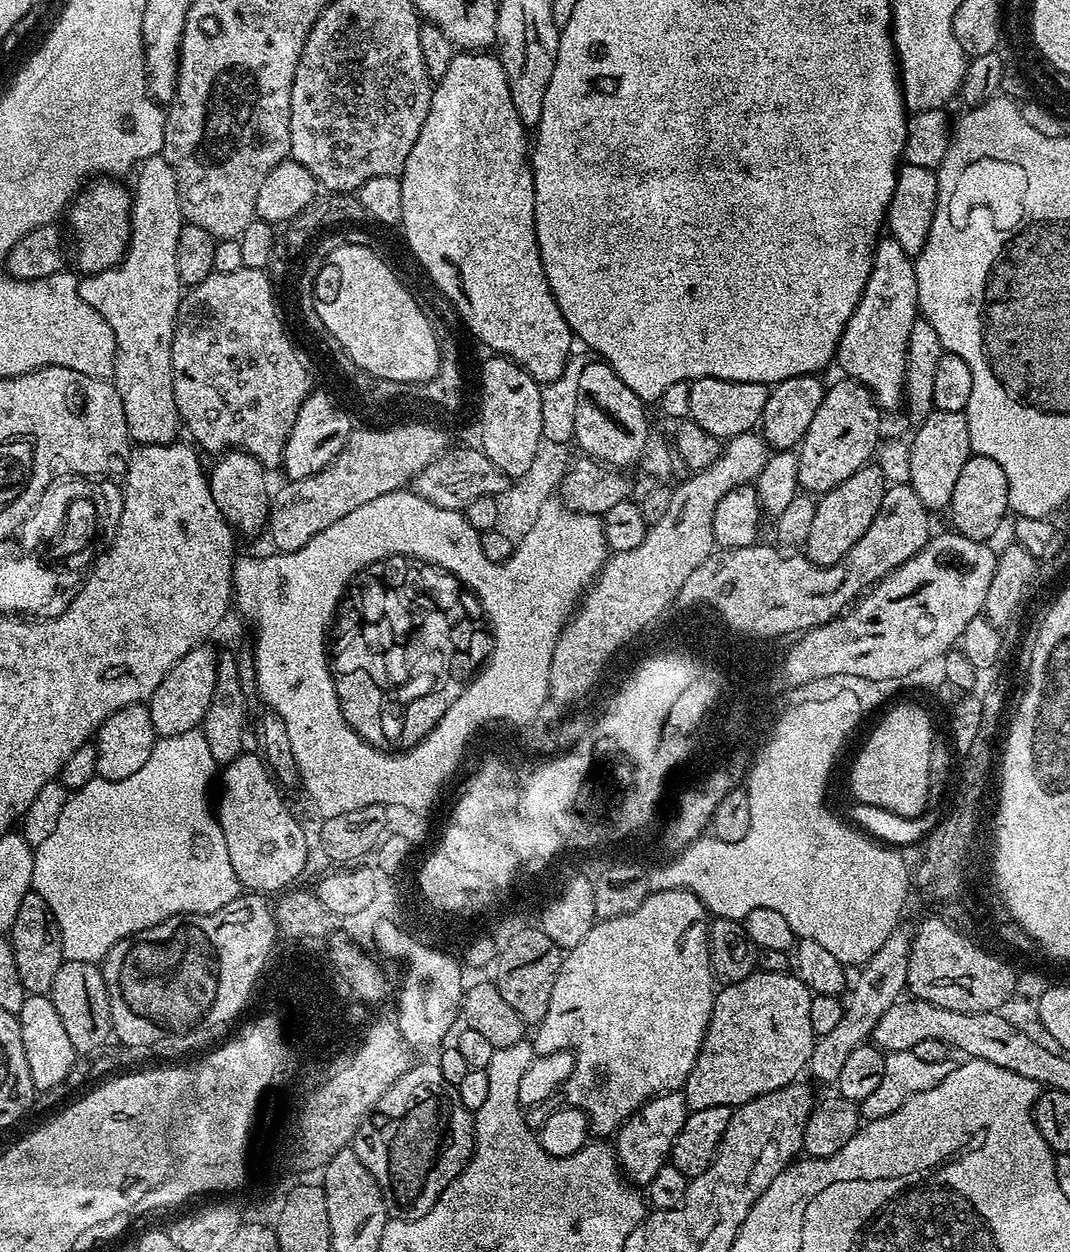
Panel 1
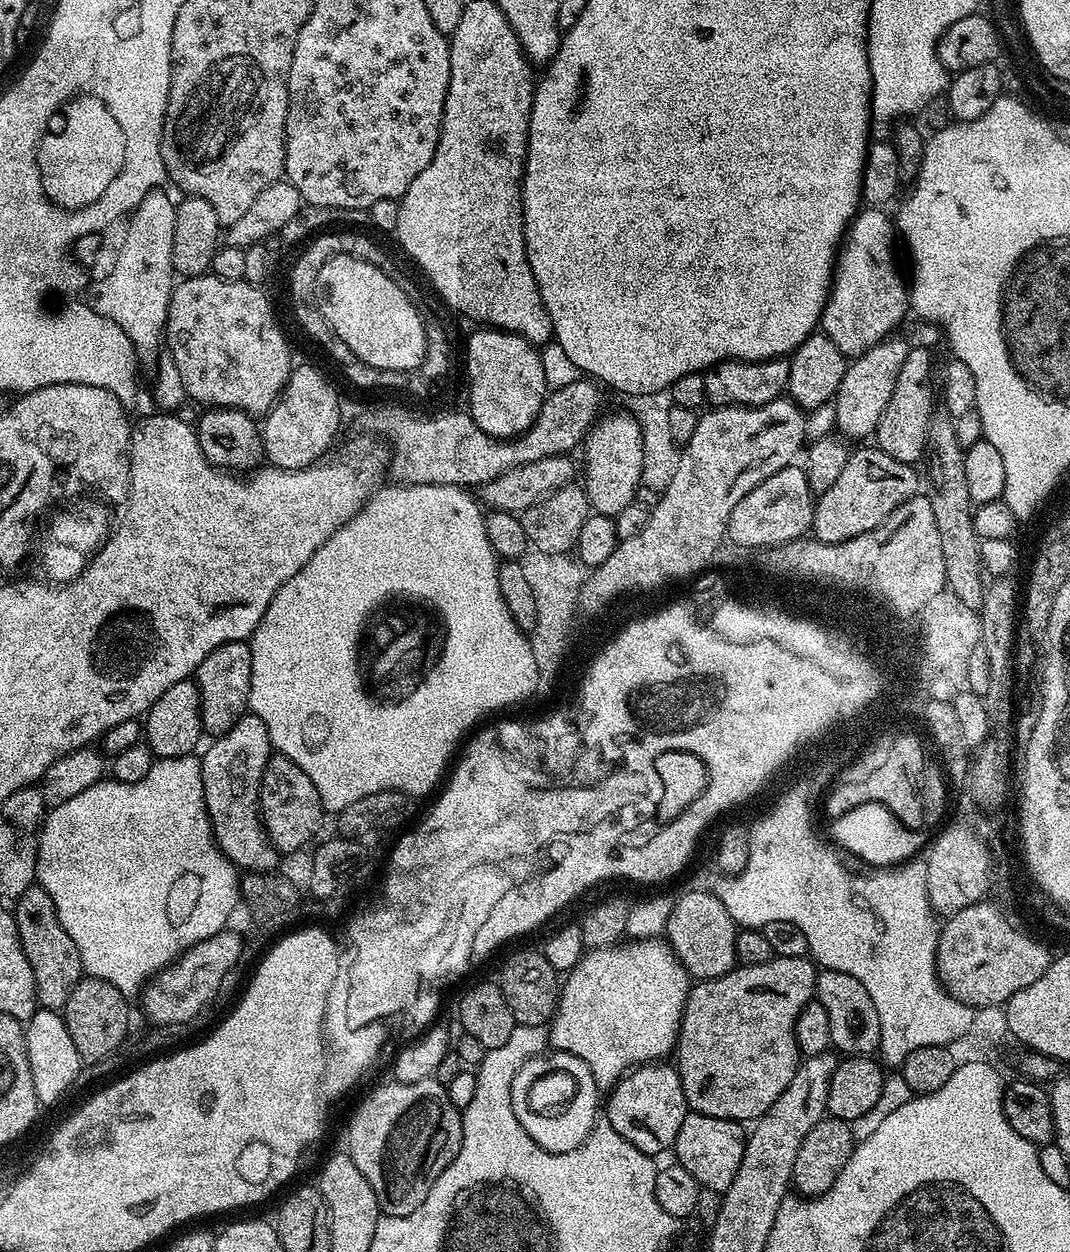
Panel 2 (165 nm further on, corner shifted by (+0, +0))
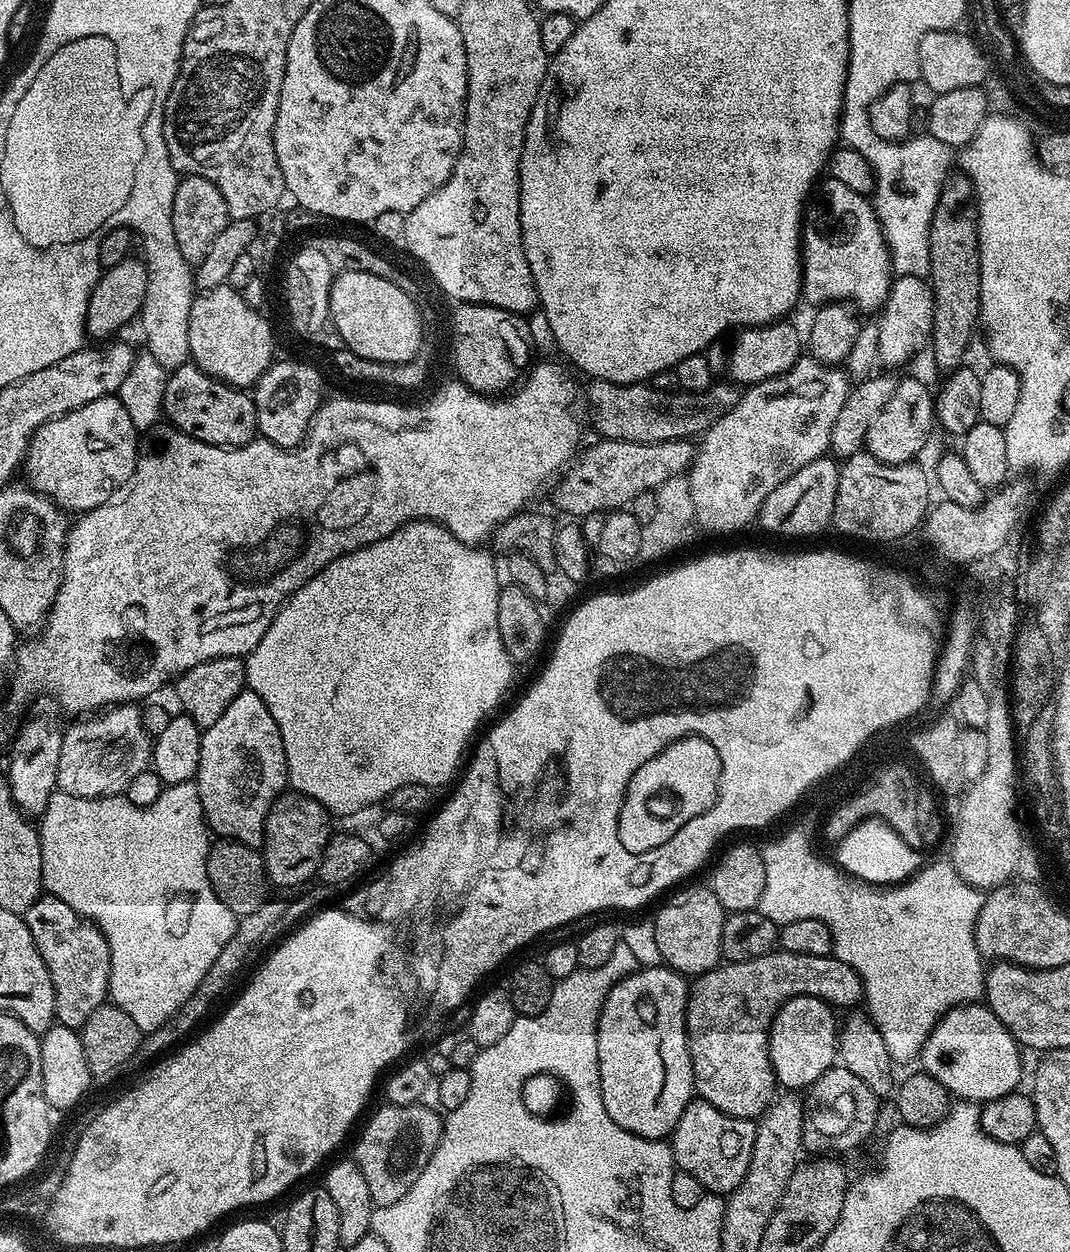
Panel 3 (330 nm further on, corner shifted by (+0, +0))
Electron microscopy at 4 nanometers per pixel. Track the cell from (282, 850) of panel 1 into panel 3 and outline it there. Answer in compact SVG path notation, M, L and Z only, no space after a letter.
M251 690L240 692L238 698L222 710L222 718L218 718L214 726L203 729L194 783L202 798L204 819L217 837L263 849L268 811L289 783L286 750L278 722L274 722L270 710L266 710L266 702L262 702L258 694Z

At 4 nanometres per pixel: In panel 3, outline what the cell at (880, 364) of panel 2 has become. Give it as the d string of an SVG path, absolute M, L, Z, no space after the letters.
M896 276L888 288L888 297L884 299L879 316L878 360L881 365L884 363L885 369L896 370L915 352L929 347L934 320L934 298L929 281L923 276Z

